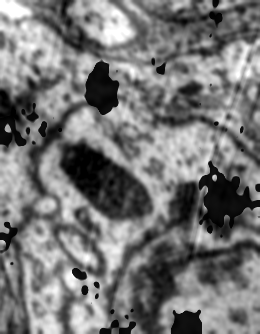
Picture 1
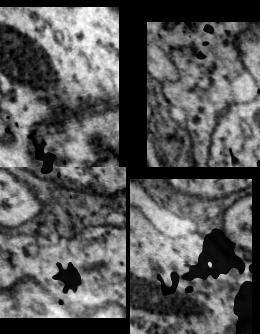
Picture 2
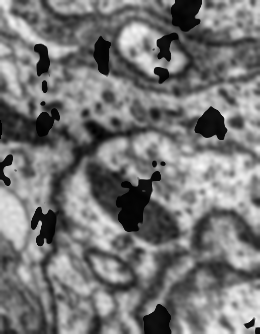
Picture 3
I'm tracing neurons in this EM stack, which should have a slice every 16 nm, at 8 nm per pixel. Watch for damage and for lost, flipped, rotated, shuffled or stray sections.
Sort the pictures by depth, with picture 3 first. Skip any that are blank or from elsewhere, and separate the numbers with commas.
3, 1, 2

